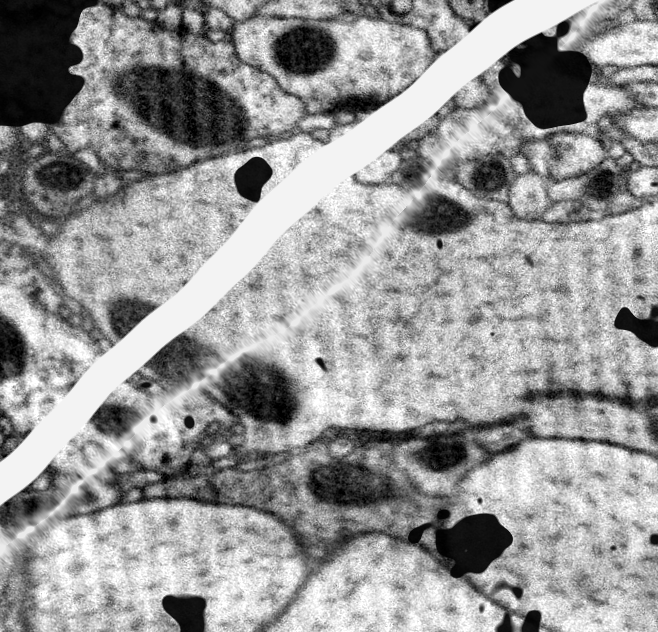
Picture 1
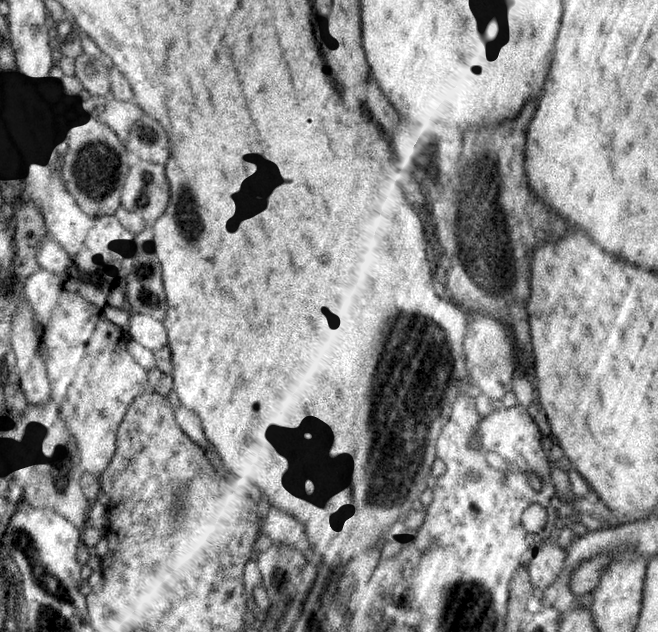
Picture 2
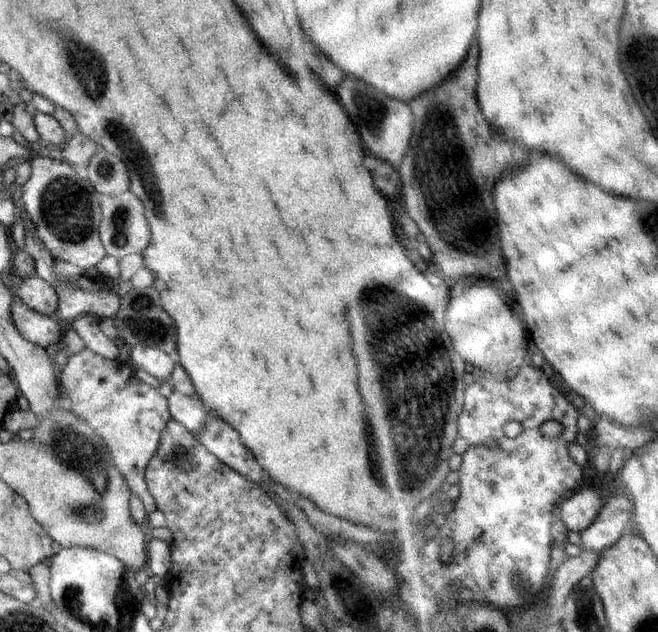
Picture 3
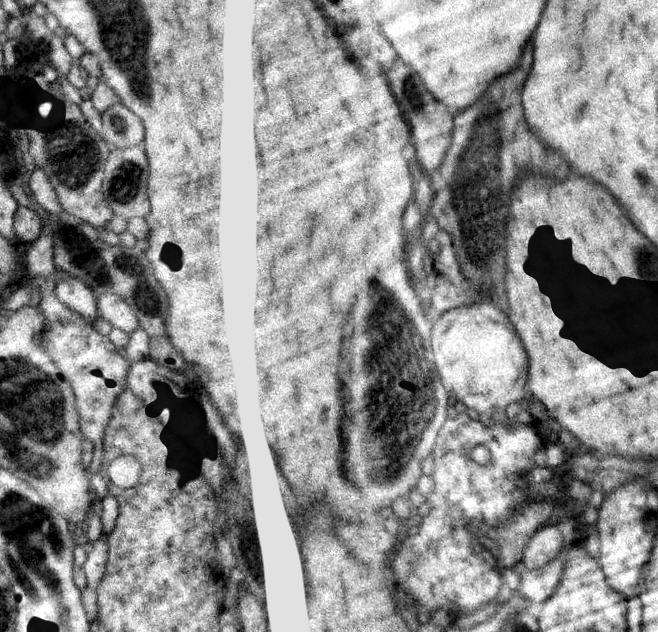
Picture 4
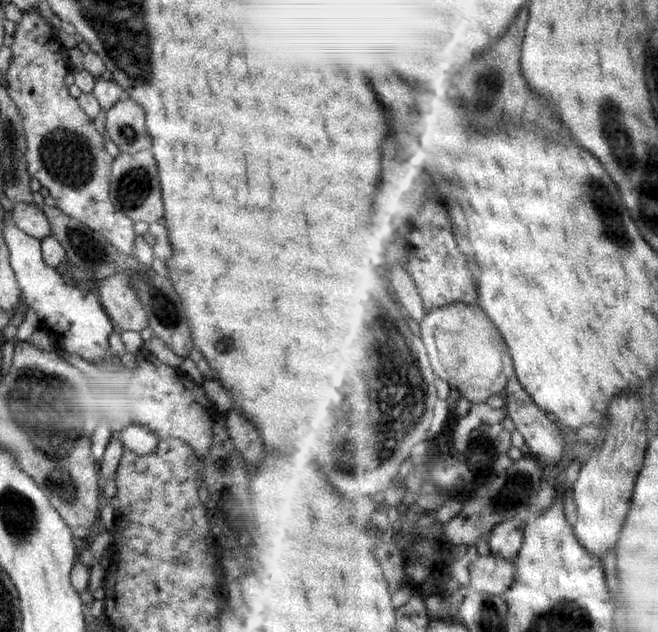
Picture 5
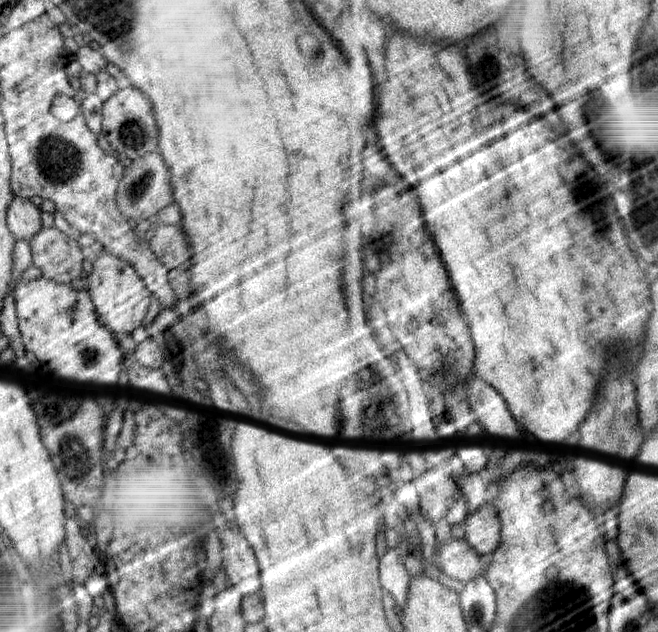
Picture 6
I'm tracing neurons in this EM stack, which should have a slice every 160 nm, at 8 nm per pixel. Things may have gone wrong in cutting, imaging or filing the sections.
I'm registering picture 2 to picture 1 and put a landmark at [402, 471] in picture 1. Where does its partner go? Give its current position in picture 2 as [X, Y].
[459, 208]

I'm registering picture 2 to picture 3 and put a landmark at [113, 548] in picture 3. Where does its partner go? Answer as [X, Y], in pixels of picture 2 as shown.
[65, 504]

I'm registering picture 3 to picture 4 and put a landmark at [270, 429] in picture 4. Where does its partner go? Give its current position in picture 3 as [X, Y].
[287, 441]

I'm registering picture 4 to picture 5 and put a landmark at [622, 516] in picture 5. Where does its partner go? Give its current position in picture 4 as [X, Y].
[638, 522]

